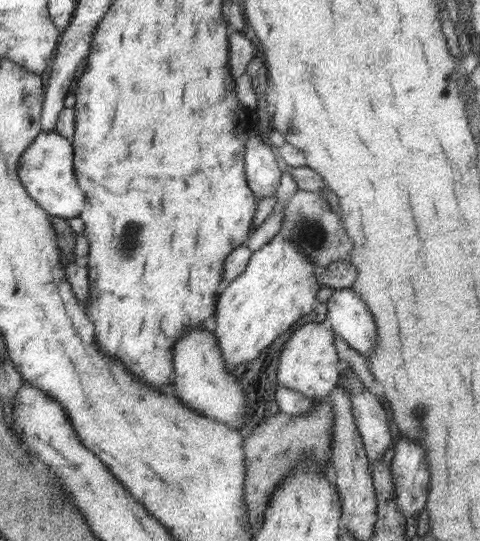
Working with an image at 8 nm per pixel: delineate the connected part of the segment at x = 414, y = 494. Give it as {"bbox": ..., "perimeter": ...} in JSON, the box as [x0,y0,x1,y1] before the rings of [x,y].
{"bbox":[390,438,431,520],"perimeter":[[[407,438],[400,439],[394,446],[390,470],[396,490],[395,502],[406,520],[417,518],[426,506],[431,481],[425,452],[423,446]]]}

